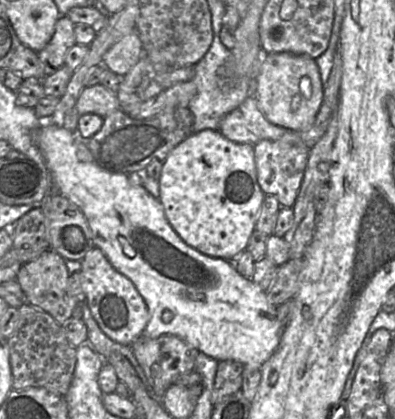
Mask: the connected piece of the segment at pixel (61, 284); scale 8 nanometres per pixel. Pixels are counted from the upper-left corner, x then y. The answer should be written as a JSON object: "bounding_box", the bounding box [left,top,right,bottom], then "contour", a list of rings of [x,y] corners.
{"bounding_box":[16,249,78,325],"contour":[[[49,249],[37,259],[23,264],[18,271],[16,281],[25,294],[26,302],[49,313],[60,325],[72,317],[72,312],[78,300],[70,292],[70,273],[65,265],[65,259]]]}

